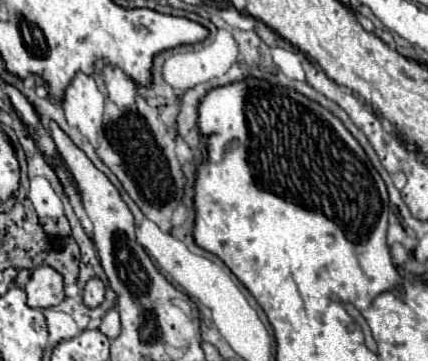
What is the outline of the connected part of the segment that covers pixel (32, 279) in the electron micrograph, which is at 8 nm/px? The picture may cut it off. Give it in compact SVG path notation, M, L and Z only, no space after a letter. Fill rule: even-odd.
M49 266L33 268L25 284L25 294L27 294L27 304L31 308L57 306L65 298L63 276Z

